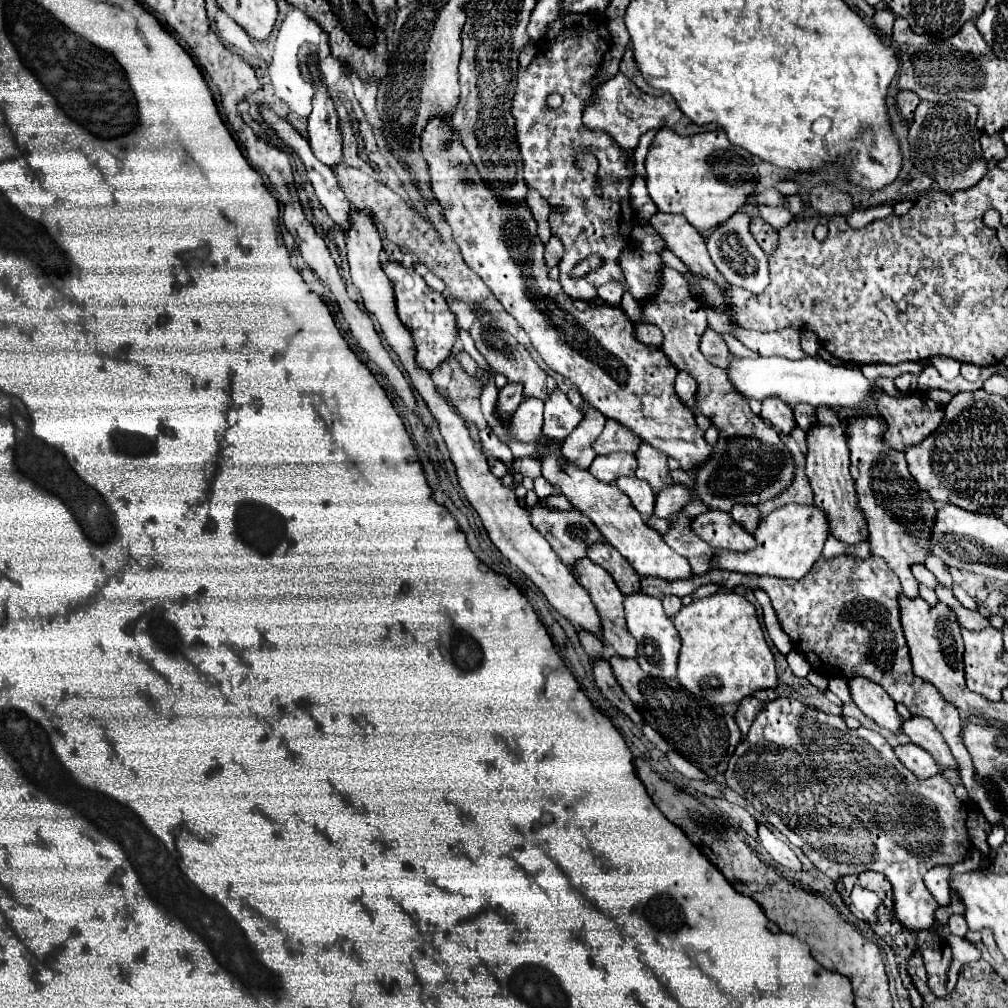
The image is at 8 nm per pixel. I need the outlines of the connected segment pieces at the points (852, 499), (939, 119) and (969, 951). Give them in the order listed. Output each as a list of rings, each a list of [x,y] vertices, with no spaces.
[[[817,406],[815,414],[817,414],[815,428],[807,430],[807,476],[815,494],[815,506],[827,512],[829,532],[837,540],[855,546],[867,540],[867,522],[863,510],[859,508],[855,482],[851,480],[851,472],[849,472],[851,458],[847,448],[847,436],[837,410],[829,406]]]
[[[921,100],[915,110],[915,120],[909,126],[907,140],[911,144],[911,162],[919,172],[931,176],[947,194],[975,186],[987,172],[987,162],[981,158],[981,134],[975,126],[975,118],[977,108],[963,100],[941,104]]]
[[[949,934],[947,942],[949,942],[951,950],[953,950],[953,958],[959,960],[959,962],[963,962],[963,964],[975,962],[975,960],[981,958],[981,950],[973,942],[969,942],[967,938],[959,938],[955,934]]]

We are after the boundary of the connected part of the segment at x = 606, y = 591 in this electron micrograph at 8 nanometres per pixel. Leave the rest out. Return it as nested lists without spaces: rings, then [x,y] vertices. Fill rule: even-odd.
[[[583,558],[583,560],[577,560],[573,566],[569,566],[569,570],[573,572],[573,576],[577,576],[579,582],[583,582],[583,586],[587,588],[599,616],[601,616],[601,642],[603,646],[607,648],[613,648],[615,654],[623,656],[623,658],[635,658],[635,638],[627,632],[627,626],[625,626],[625,616],[623,616],[623,594],[621,590],[617,588],[615,580],[611,578],[609,572],[605,572],[601,566],[595,566],[589,558]]]

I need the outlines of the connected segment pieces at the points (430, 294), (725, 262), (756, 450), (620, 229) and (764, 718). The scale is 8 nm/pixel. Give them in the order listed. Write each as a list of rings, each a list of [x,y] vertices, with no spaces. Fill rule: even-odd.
[[[385,262],[383,270],[385,270],[385,274],[391,280],[393,290],[395,290],[397,316],[403,322],[403,326],[409,328],[409,332],[413,336],[415,362],[423,370],[431,372],[431,370],[439,368],[445,360],[455,358],[469,376],[477,376],[477,362],[469,354],[465,354],[463,350],[455,350],[455,344],[457,344],[457,322],[455,322],[455,314],[449,310],[449,304],[447,304],[445,296],[435,292],[433,288],[429,288],[427,282],[413,268],[407,270],[401,264],[397,264],[397,262]]]
[[[737,212],[729,220],[725,220],[719,228],[715,228],[707,238],[707,248],[713,264],[729,284],[747,288],[751,292],[763,292],[765,286],[769,284],[767,254],[759,248],[757,240],[749,232],[749,216],[745,212]]]
[[[661,266],[661,282],[657,294],[647,298],[641,304],[641,316],[635,324],[653,324],[663,332],[663,352],[677,366],[677,370],[685,370],[697,382],[695,396],[695,412],[701,412],[711,424],[719,430],[719,440],[713,446],[709,460],[695,466],[689,476],[693,476],[695,484],[691,488],[683,488],[681,484],[671,484],[671,488],[663,488],[655,500],[655,516],[667,518],[679,510],[683,504],[691,504],[695,496],[707,504],[709,510],[731,512],[735,504],[761,504],[773,500],[783,490],[791,486],[795,478],[795,460],[793,454],[783,444],[781,436],[755,416],[743,396],[735,392],[731,382],[727,380],[725,370],[707,362],[707,358],[699,350],[699,342],[703,332],[707,330],[707,314],[701,304],[691,296],[687,280],[673,268]]]
[[[571,14],[557,20],[547,30],[541,50],[533,62],[519,70],[517,92],[511,108],[517,122],[515,130],[525,164],[525,182],[529,188],[539,190],[551,206],[563,208],[563,212],[551,212],[549,216],[551,232],[559,236],[565,246],[565,254],[559,264],[559,282],[571,298],[579,300],[595,300],[597,288],[611,278],[625,284],[617,258],[623,244],[627,244],[633,226],[633,210],[629,206],[629,184],[633,174],[625,168],[627,156],[605,132],[591,132],[581,124],[581,112],[595,90],[589,80],[595,76],[609,46],[611,36],[603,14]],[[553,92],[563,96],[563,104],[557,110],[549,110],[545,102],[545,98]],[[579,150],[589,150],[597,156],[599,176],[603,178],[595,180],[591,174],[575,168],[575,154]],[[595,190],[601,190],[601,196],[597,196]],[[591,254],[599,254],[603,264],[581,278],[573,278],[571,270]]]
[[[749,696],[739,702],[735,722],[741,728],[741,742],[737,744],[735,756],[731,756],[725,772],[727,786],[749,800],[771,824],[777,824],[775,828],[785,834],[791,844],[799,846],[813,866],[825,872],[831,880],[865,870],[885,874],[893,886],[897,920],[911,930],[931,928],[937,902],[927,892],[923,874],[937,864],[961,862],[971,850],[965,828],[967,808],[955,798],[953,786],[941,774],[927,780],[915,778],[899,762],[881,734],[867,728],[851,730],[845,726],[841,716],[825,714],[813,706],[803,706],[801,702],[791,702],[787,698],[761,702],[755,696]],[[801,758],[809,760],[811,776],[805,780],[797,774],[801,772],[801,764],[797,764]]]

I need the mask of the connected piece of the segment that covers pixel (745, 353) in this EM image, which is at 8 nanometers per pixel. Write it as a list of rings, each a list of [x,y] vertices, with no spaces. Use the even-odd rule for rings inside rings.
[[[725,334],[723,338],[725,338],[725,342],[727,342],[727,346],[729,346],[729,352],[731,352],[733,356],[737,356],[737,358],[755,358],[755,356],[759,356],[757,352],[745,348],[745,346],[743,346],[739,340],[735,340],[733,336]]]

